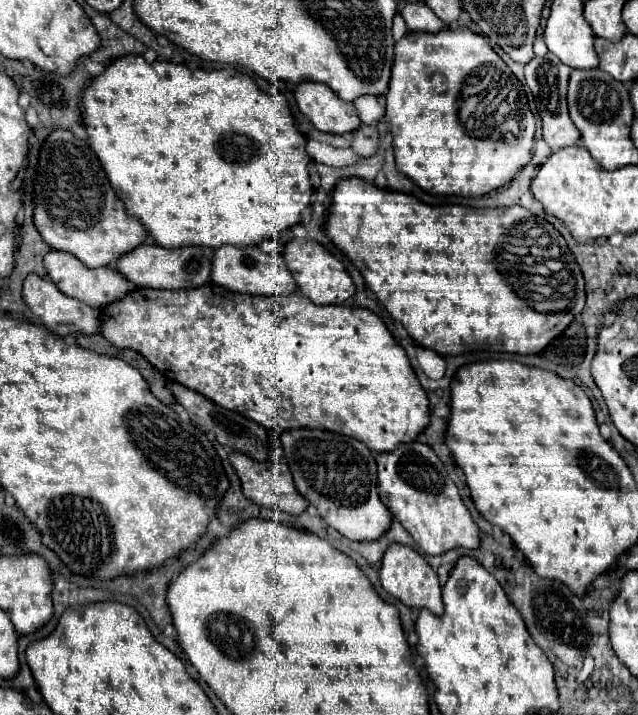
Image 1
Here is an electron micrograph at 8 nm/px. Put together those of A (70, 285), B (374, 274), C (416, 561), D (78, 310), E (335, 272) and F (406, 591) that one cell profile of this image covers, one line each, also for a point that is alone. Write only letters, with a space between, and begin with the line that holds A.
A
B
C F
D
E

